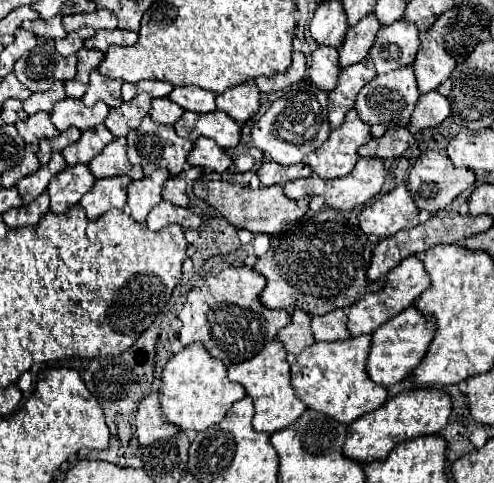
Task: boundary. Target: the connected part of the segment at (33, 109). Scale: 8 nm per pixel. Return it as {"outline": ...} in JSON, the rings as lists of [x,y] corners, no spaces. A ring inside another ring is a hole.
{"outline":[[[55,82],[51,90],[47,92],[37,92],[37,94],[31,94],[31,98],[27,98],[23,102],[23,108],[25,112],[31,116],[31,114],[37,114],[37,112],[51,112],[53,110],[53,104],[67,98],[65,94],[65,88],[61,82]]]}

